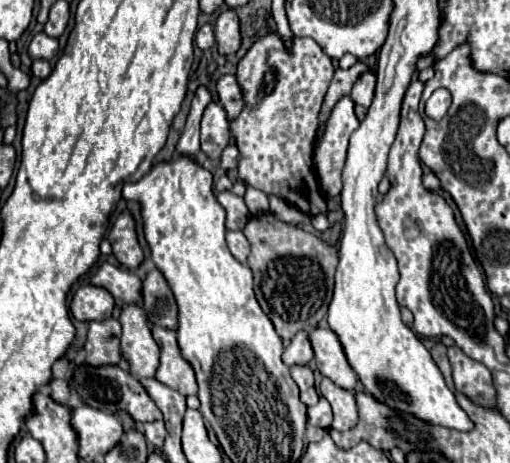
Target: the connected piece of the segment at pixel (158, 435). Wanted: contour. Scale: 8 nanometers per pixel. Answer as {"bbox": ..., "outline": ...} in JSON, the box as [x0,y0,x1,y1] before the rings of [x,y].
{"bbox":[143,421,165,447],"outline":[[[151,421],[143,425],[143,433],[147,437],[147,441],[151,441],[155,447],[163,447],[165,441],[165,423],[163,421]]]}

